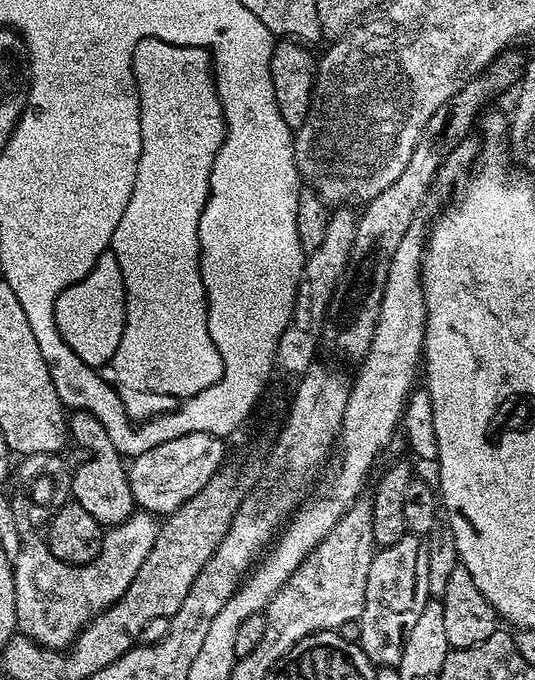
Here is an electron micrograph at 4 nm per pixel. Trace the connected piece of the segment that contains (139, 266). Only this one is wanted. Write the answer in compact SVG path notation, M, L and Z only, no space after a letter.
M151 36L138 46L134 46L132 55L132 73L136 79L136 89L140 95L140 121L142 122L142 158L138 158L138 174L134 178L134 194L130 194L130 202L126 202L126 211L118 221L118 230L114 230L114 238L110 245L111 252L118 258L118 266L122 266L124 289L128 299L126 310L126 326L122 330L122 342L118 342L118 350L114 354L110 371L116 375L115 383L122 388L149 391L150 394L172 395L177 398L196 396L202 390L214 386L222 378L222 354L218 354L218 346L214 346L214 338L210 338L208 329L208 299L200 273L200 219L202 210L208 207L208 191L210 190L210 174L214 166L214 158L224 141L224 111L216 93L214 65L207 48L187 48L159 40Z

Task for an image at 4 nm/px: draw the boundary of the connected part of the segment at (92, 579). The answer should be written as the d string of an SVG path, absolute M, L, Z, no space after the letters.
M136 510L128 520L105 531L99 557L89 564L62 562L50 554L44 542L28 544L17 556L15 553L12 573L19 635L29 636L44 648L67 649L92 619L126 594L134 574L142 570L142 562L146 562L146 554L150 554L158 533L157 517Z

